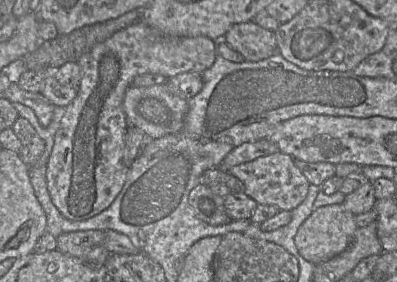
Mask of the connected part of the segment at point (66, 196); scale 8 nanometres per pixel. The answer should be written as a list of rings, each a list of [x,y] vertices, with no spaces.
[[[143,21],[115,32],[96,44],[78,61],[81,81],[76,98],[65,107],[64,116],[55,133],[46,165],[47,189],[60,213],[72,221],[87,220],[107,209],[122,190],[129,167],[124,163],[128,122],[123,108],[124,96],[136,76],[142,74],[172,77],[180,73],[202,73],[216,59],[216,42],[206,36],[175,37],[164,35]]]

